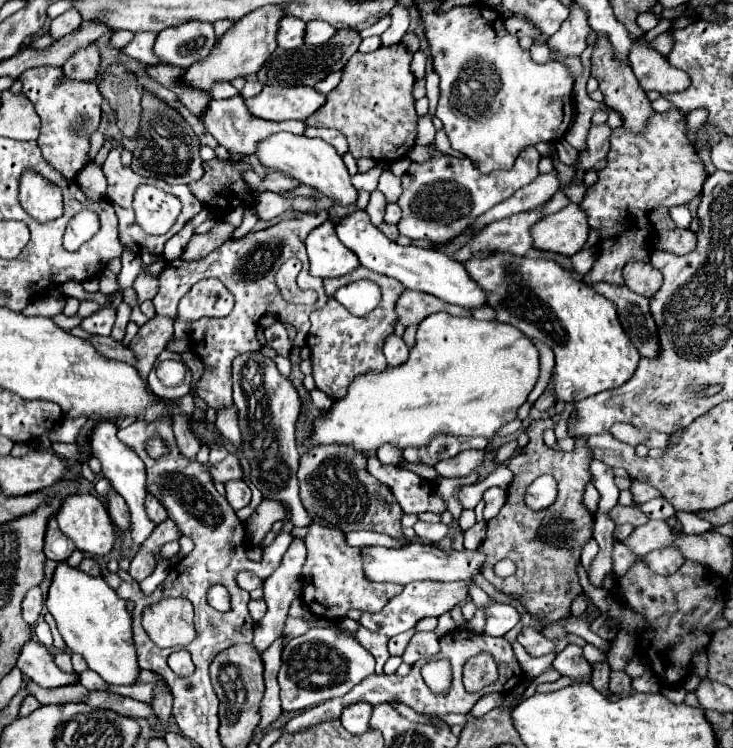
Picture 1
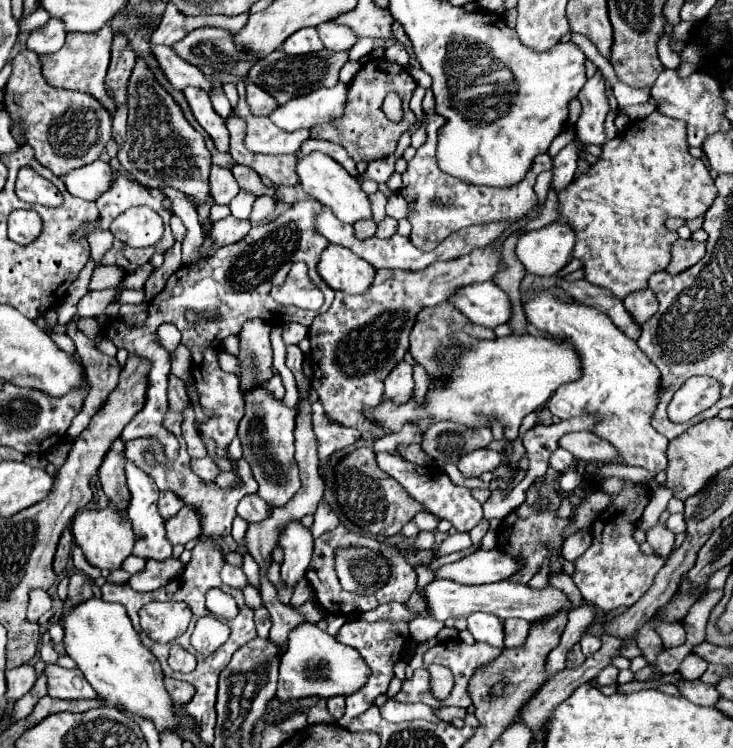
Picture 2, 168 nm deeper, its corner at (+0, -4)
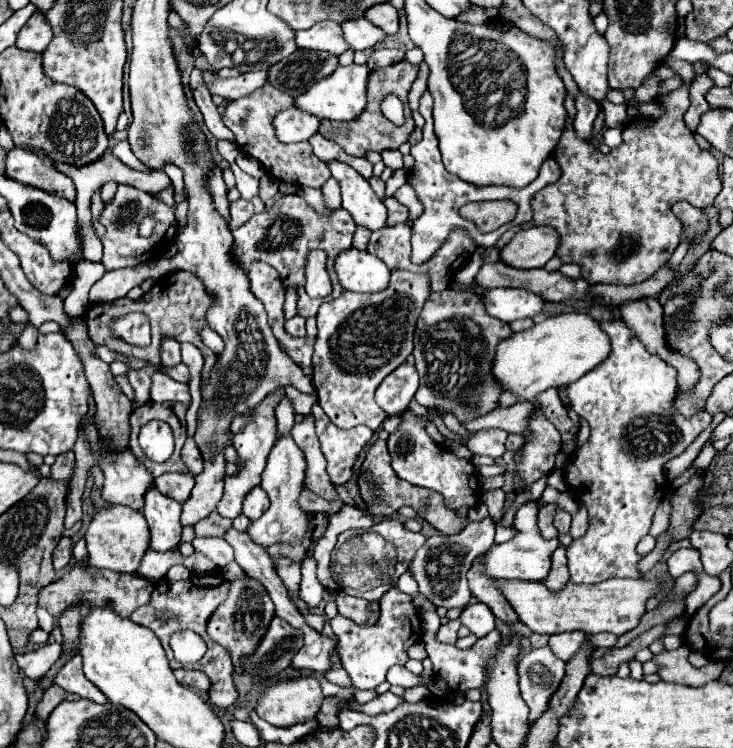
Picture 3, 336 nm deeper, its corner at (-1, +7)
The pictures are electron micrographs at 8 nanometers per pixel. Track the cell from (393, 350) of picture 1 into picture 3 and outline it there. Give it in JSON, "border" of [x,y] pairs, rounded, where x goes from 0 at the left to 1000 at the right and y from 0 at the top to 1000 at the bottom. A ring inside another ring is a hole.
{"border":[[[548,485],[513,520],[513,539],[529,552],[543,555],[557,547],[559,533],[570,520],[570,499],[562,485]]]}

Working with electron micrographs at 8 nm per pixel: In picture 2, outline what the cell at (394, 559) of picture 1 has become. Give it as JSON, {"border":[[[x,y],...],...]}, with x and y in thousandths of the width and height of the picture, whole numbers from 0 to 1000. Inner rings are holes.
{"border":[[[681,733],[673,735],[651,735],[618,754],[607,754],[604,759],[596,762],[596,773],[610,773],[610,775],[621,775],[626,781],[670,781],[670,778],[683,778],[697,773],[703,765],[708,765],[714,759],[714,749],[703,749],[700,743],[692,743],[689,738],[681,738]]]}

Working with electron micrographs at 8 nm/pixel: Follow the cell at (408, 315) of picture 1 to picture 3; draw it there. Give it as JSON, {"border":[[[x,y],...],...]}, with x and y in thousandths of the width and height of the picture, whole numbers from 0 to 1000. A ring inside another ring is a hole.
{"border":[[[619,386],[589,392],[589,397],[581,402],[570,424],[568,443],[565,443],[562,475],[568,480],[568,493],[573,499],[573,520],[568,523],[565,533],[578,544],[598,544],[606,549],[617,549],[625,557],[625,563],[638,563],[644,557],[652,557],[655,552],[663,552],[666,547],[671,547],[671,541],[679,541],[679,531],[682,531],[682,520],[671,515],[671,499],[666,499],[666,493],[671,491],[671,472],[677,469],[679,456],[696,448],[698,440],[690,432],[666,424],[649,392],[619,389]]]}

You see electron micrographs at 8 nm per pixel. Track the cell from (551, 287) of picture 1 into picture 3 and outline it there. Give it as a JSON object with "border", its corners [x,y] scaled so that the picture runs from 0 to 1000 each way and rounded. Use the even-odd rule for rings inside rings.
{"border":[[[819,429],[819,437],[832,451],[832,475],[797,504],[772,517],[778,544],[805,568],[802,592],[797,592],[769,624],[778,659],[799,675],[805,689],[802,710],[791,721],[783,721],[772,734],[778,777],[799,782],[821,779],[840,771],[884,771],[870,761],[876,742],[870,742],[868,729],[884,713],[889,702],[889,689],[909,662],[909,638],[903,624],[917,611],[928,608],[971,566],[971,555],[966,552],[952,552],[936,560],[917,547],[917,533],[925,517],[922,493],[903,483],[898,475],[889,475],[851,429]]]}

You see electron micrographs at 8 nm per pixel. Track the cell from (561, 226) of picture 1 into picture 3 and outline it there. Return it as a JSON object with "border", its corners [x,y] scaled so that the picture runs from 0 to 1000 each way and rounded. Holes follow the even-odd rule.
{"border":[[[737,301],[707,309],[698,322],[685,333],[682,344],[690,354],[707,360],[742,357],[761,336],[764,317],[756,303]]]}

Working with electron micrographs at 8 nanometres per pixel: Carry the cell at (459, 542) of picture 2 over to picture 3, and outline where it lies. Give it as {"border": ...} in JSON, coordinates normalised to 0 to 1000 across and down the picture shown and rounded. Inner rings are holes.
{"border":[[[559,761],[543,774],[540,785],[543,785],[546,790],[557,793],[557,795],[568,795],[568,793],[570,793],[570,779],[568,779],[568,774],[562,771],[562,763],[559,763]]]}

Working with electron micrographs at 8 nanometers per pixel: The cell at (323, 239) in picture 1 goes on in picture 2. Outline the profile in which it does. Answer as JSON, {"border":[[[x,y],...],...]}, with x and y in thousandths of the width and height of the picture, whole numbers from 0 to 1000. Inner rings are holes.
{"border":[[[449,326],[443,332],[432,361],[454,388],[468,388],[473,393],[498,390],[514,364],[495,345],[484,342],[476,332],[468,332],[462,326]]]}

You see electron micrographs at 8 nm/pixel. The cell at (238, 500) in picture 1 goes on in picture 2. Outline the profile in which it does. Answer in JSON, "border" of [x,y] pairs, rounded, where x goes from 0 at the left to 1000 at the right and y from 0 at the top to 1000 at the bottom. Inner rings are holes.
{"border":[[[340,660],[326,671],[323,687],[337,698],[356,698],[364,690],[370,690],[370,676],[362,668],[356,668],[351,660]]]}

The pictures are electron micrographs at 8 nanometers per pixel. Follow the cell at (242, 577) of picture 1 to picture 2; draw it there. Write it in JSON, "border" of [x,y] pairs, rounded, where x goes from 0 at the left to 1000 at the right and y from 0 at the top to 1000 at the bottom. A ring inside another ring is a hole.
{"border":[[[304,754],[304,759],[302,759],[302,775],[310,783],[318,783],[318,786],[332,786],[337,781],[337,773],[334,773],[332,762],[323,759],[323,757],[315,757],[315,754]]]}

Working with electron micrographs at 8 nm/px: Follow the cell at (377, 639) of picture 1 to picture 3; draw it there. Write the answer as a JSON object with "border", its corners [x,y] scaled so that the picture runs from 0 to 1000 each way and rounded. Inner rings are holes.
{"border":[[[535,785],[518,801],[518,825],[510,836],[488,836],[469,822],[450,828],[450,836],[464,860],[467,892],[472,894],[475,905],[480,908],[480,918],[486,921],[513,921],[521,910],[527,910],[527,897],[535,889],[551,889],[557,884],[554,868],[576,852],[573,825],[562,809],[562,801],[540,785]]]}

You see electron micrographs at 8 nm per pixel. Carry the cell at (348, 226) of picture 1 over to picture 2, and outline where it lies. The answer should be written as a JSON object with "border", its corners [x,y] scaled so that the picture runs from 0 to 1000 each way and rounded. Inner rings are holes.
{"border":[[[670,374],[623,388],[613,396],[613,404],[626,412],[643,430],[662,439],[692,433],[700,422],[694,396]]]}

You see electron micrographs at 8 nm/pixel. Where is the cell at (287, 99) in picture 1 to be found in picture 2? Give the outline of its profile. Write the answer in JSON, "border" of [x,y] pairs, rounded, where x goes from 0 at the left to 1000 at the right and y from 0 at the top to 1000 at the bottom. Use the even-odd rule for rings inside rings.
{"border":[[[460,110],[454,118],[435,118],[432,123],[394,134],[367,152],[367,158],[386,174],[427,171],[468,155],[476,112]]]}

